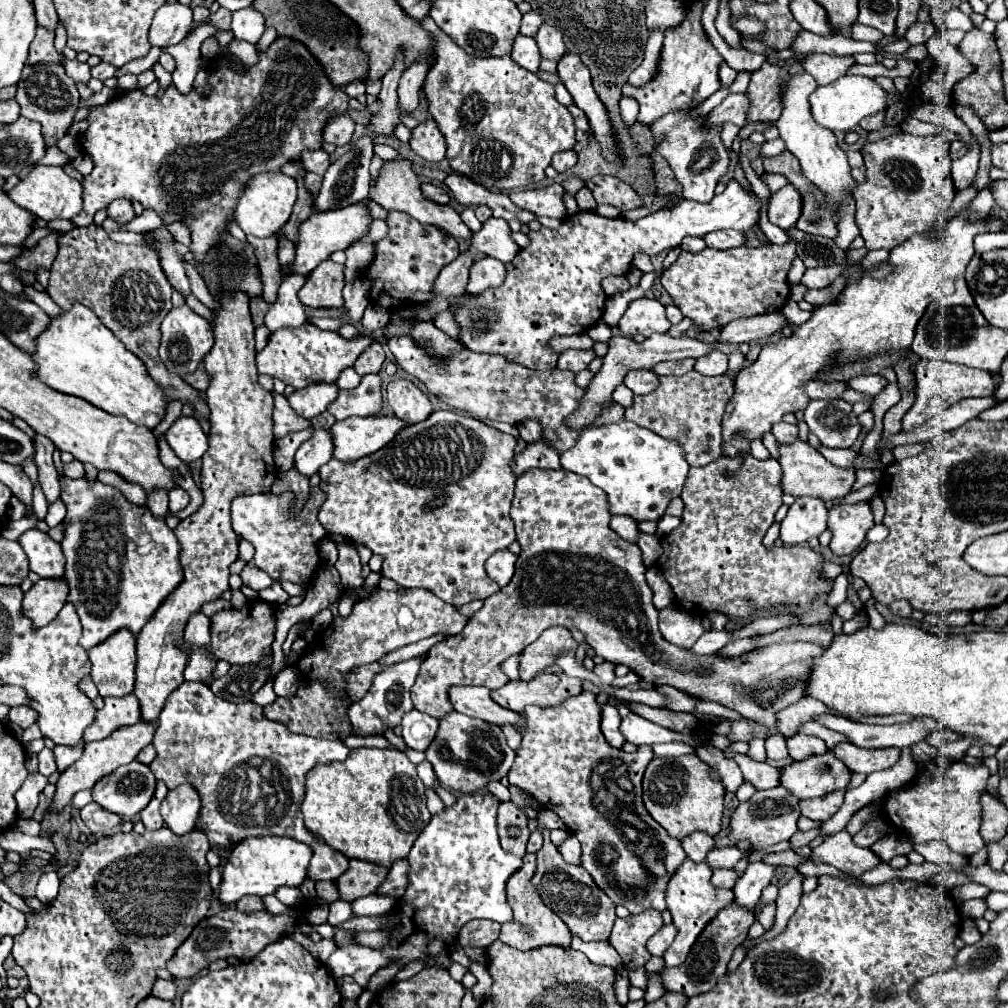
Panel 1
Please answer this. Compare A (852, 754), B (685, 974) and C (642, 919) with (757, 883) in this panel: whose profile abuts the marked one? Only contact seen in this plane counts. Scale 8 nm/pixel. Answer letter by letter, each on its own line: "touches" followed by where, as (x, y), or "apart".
A: apart
B: touches (743, 909)
C: apart

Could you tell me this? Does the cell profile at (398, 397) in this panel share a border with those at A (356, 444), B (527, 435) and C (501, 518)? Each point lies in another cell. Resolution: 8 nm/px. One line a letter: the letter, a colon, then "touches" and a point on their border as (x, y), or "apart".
A: touches (401, 419)
B: apart
C: touches (423, 420)

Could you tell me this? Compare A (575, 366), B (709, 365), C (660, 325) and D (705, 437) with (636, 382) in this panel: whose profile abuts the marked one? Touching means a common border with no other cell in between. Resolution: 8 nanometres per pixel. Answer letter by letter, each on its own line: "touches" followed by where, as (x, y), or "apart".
A: apart
B: apart
C: apart
D: touches (650, 391)

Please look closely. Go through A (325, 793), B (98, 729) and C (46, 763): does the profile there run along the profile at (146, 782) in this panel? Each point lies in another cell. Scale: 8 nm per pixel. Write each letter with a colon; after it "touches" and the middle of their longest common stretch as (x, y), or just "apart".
A: apart
B: apart
C: apart

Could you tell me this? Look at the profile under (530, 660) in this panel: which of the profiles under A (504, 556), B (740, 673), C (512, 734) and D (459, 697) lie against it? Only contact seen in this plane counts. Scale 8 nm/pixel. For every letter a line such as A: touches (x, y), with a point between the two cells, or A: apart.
A: apart
B: touches (544, 631)
C: apart
D: apart

